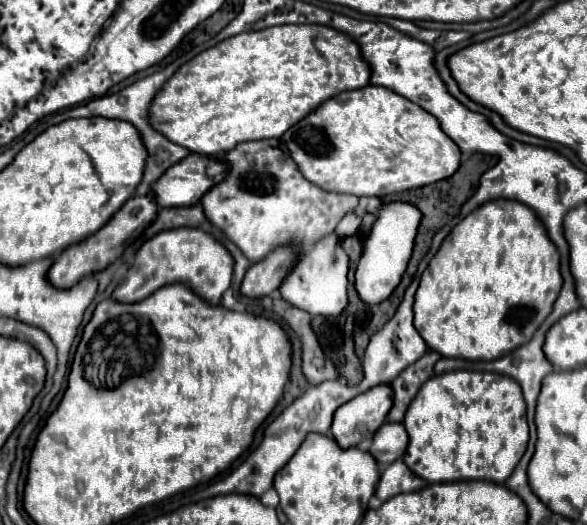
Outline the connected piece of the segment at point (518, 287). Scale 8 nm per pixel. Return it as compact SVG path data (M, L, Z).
M489 201L453 227L429 267L423 271L413 305L415 325L427 347L437 351L441 357L491 361L503 357L533 337L537 327L551 313L559 289L559 253L549 241L537 215L519 201Z

